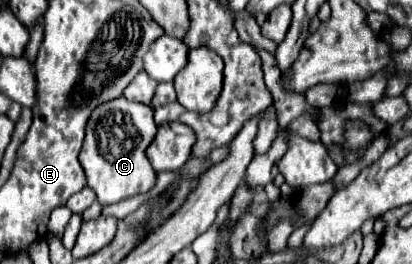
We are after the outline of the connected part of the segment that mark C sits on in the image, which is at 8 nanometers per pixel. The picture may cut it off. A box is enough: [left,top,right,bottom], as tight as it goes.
[79,97,157,205]

